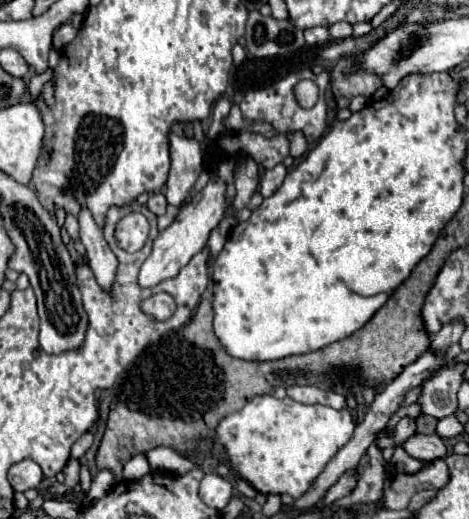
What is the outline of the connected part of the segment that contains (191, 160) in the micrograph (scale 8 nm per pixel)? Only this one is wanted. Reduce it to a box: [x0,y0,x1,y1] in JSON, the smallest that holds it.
[165,134,203,208]

